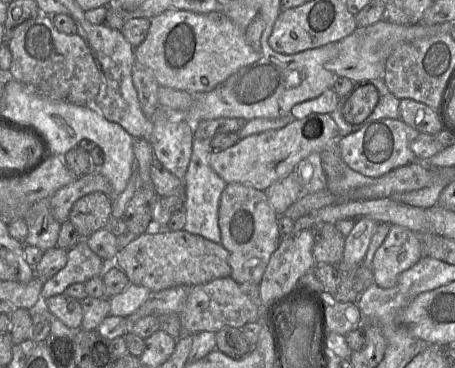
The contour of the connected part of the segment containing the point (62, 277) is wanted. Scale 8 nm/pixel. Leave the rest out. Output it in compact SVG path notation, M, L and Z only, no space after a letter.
M81 240L67 251L66 265L43 283L42 300L65 293L72 284L86 283L92 278L101 277L107 266L108 263L95 254L85 240Z

